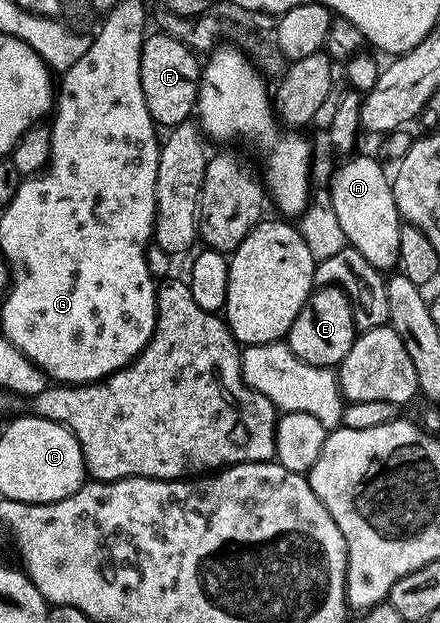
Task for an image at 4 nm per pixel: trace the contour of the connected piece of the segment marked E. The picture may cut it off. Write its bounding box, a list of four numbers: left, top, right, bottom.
[286,288,357,369]

